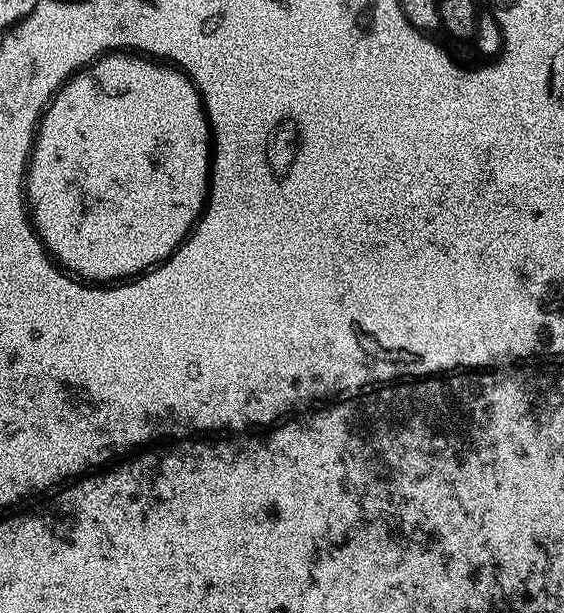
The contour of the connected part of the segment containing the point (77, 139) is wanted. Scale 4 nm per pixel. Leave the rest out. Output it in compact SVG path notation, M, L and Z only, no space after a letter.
M106 46L106 50L98 50L94 58L86 58L82 66L74 66L74 70L66 70L66 78L46 94L46 102L38 106L38 118L34 118L34 126L30 126L30 142L26 142L26 158L22 158L22 178L18 178L18 202L22 202L22 218L26 218L26 230L34 234L34 242L38 242L38 250L42 250L42 258L54 266L54 274L62 274L66 282L74 282L74 286L82 286L82 290L122 290L122 286L134 286L134 282L142 282L142 278L150 278L150 274L158 274L172 252L182 250L194 234L198 234L198 226L202 226L202 218L210 214L210 198L214 198L214 162L218 162L218 134L214 134L214 118L210 118L210 106L206 106L206 90L198 86L198 78L178 62L178 58L166 58L166 54L154 54L154 50L142 50L142 46Z

